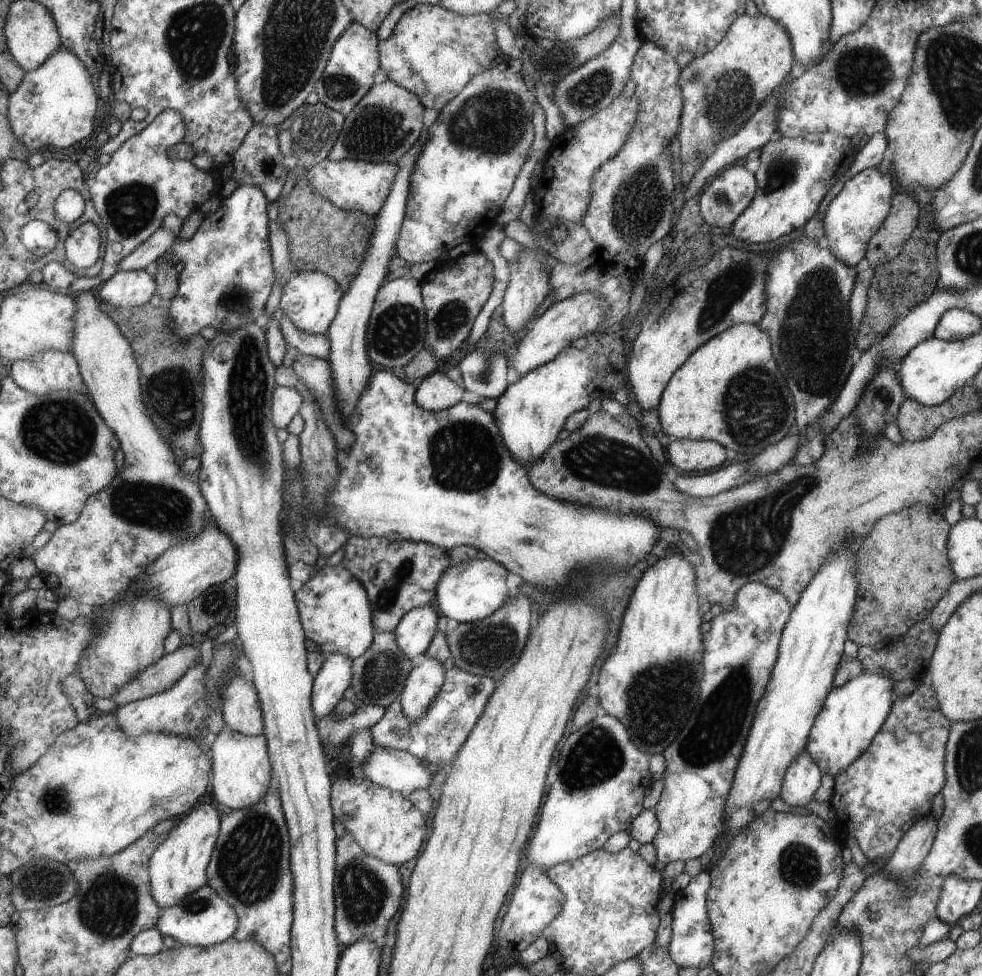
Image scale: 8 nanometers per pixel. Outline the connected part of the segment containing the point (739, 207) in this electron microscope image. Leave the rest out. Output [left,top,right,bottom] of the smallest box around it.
[698,164,758,228]

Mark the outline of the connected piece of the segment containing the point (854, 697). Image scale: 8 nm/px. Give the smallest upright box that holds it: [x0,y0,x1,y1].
[805,670,896,776]

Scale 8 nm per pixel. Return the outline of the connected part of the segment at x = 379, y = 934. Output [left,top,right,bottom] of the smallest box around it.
[334,832,404,948]

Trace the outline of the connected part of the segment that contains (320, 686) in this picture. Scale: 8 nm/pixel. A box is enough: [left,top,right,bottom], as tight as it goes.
[312,654,354,720]

